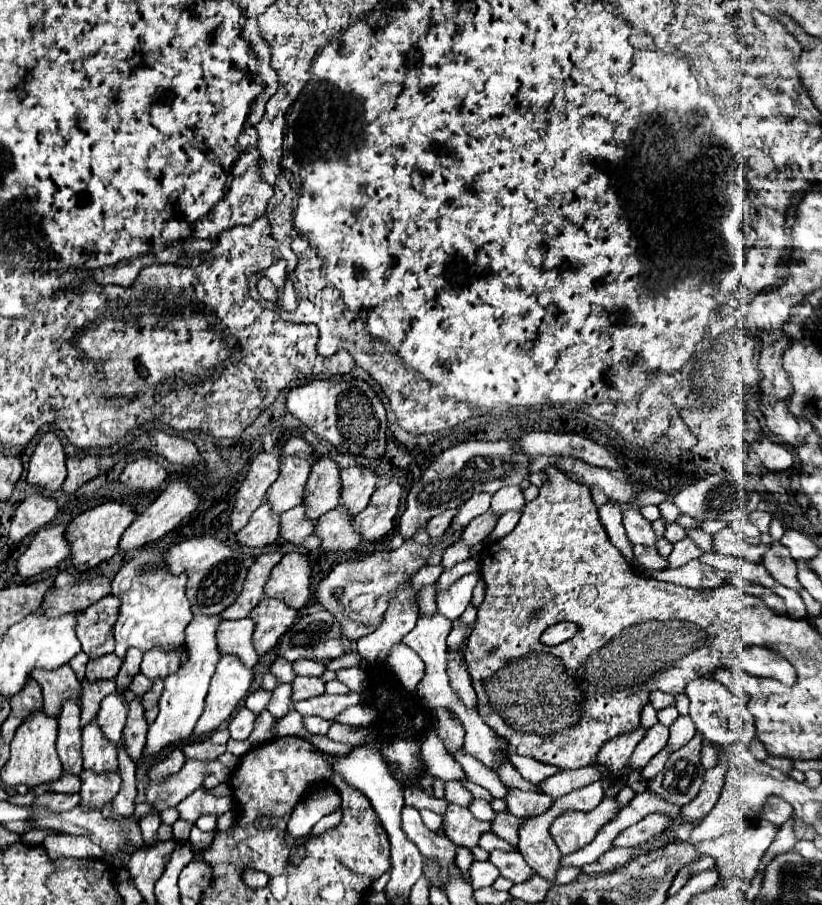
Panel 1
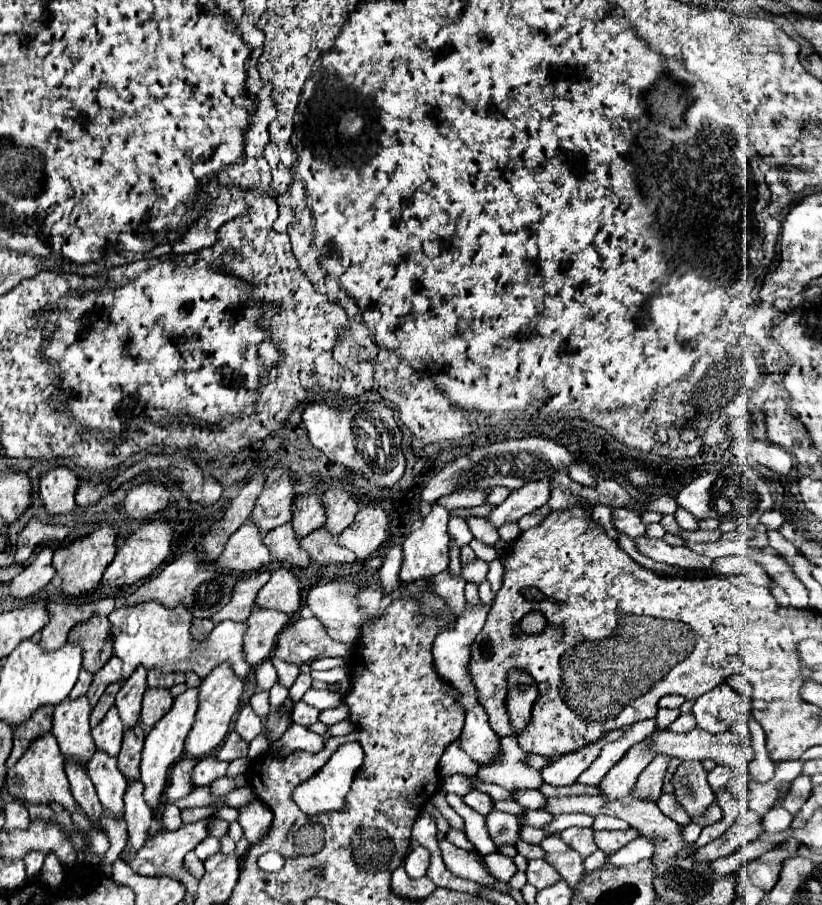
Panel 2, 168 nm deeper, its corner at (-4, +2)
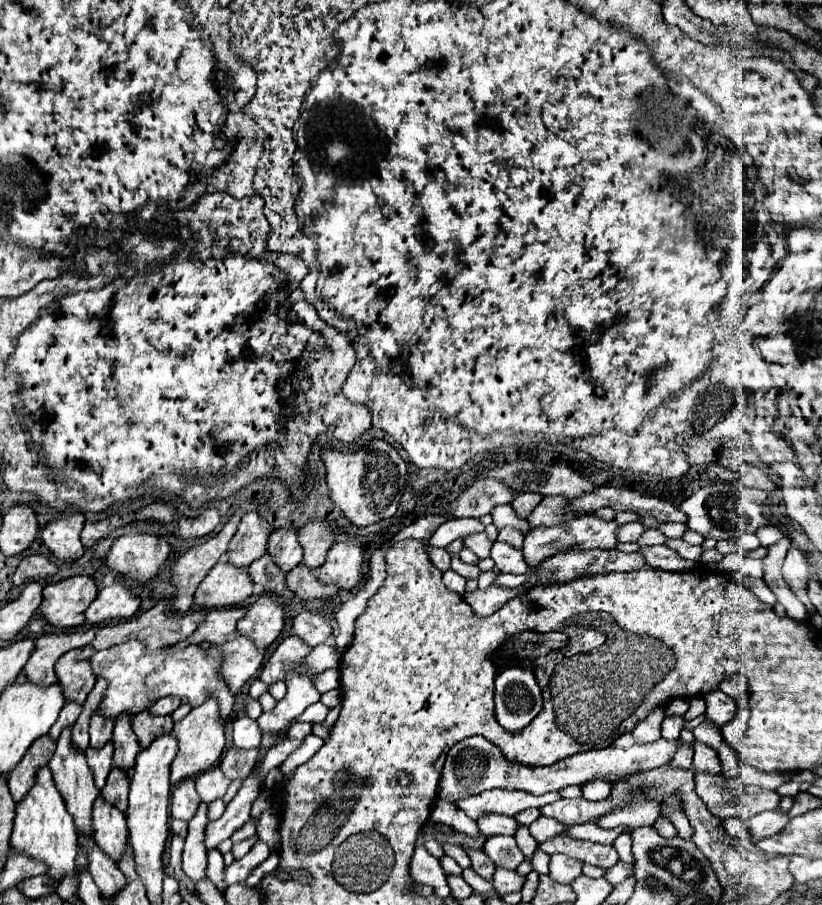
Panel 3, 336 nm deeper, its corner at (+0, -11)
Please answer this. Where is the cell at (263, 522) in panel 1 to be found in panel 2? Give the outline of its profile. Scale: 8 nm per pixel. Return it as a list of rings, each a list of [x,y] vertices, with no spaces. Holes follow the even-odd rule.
[[[246,522],[226,542],[224,552],[216,560],[216,568],[234,574],[248,574],[262,570],[270,562],[270,552],[262,544],[262,532]]]

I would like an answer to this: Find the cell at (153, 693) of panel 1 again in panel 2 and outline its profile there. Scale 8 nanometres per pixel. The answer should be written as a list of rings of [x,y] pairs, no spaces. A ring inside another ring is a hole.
[[[148,688],[144,692],[144,702],[142,702],[142,716],[140,722],[148,728],[152,728],[174,704],[174,698],[168,690],[164,688]]]

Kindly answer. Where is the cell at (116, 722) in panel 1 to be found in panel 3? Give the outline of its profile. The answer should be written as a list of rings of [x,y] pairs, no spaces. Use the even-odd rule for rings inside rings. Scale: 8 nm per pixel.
[[[108,741],[102,749],[94,749],[94,747],[86,749],[86,761],[94,773],[94,783],[98,789],[104,787],[106,777],[112,771],[112,755],[114,755],[114,743],[112,741]]]

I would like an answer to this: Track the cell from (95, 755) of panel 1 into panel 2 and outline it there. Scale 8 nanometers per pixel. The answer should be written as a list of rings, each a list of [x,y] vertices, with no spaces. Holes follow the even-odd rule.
[[[94,752],[90,764],[88,764],[88,776],[96,788],[96,794],[104,806],[104,810],[116,818],[124,818],[124,792],[128,788],[126,778],[122,772],[118,772],[116,758],[106,756],[104,752]]]

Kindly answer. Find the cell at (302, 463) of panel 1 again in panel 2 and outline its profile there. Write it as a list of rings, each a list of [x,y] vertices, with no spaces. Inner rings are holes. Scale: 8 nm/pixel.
[[[272,470],[266,476],[266,484],[262,494],[256,500],[256,506],[250,514],[250,522],[254,522],[262,532],[270,532],[286,524],[292,516],[292,502],[294,502],[294,488],[296,480],[288,476],[286,470]]]

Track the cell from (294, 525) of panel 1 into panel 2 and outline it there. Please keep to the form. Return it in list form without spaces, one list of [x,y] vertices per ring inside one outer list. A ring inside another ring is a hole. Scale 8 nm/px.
[[[282,524],[280,528],[274,528],[262,536],[262,542],[270,548],[270,554],[284,564],[290,564],[292,568],[306,568],[310,564],[306,552],[300,548],[300,540],[294,536],[292,524]]]

